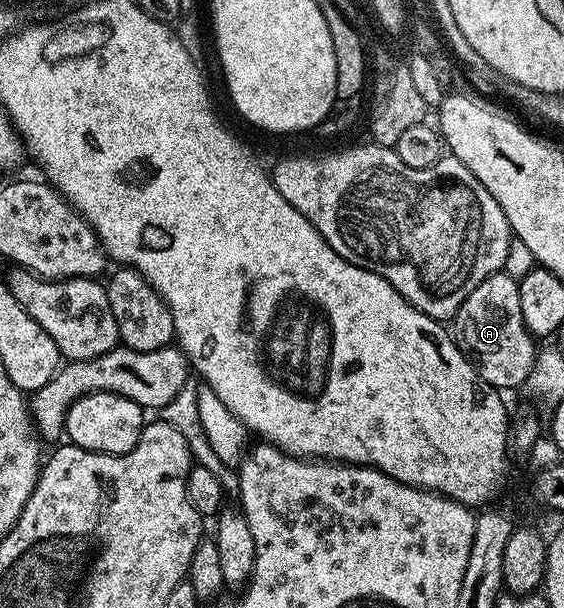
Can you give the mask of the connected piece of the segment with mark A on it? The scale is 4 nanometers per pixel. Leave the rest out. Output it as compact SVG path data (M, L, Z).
M506 272L490 275L458 307L450 319L452 340L474 367L482 381L493 389L519 390L530 367L536 361L538 345L522 323L522 307L518 300L519 280Z

